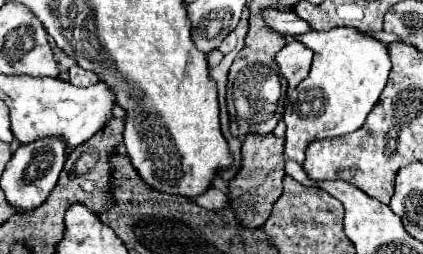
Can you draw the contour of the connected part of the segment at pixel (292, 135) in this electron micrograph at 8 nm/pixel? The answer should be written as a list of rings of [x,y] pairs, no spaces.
[[[333,27],[317,33],[309,31],[295,39],[315,53],[309,75],[291,91],[283,115],[287,123],[285,155],[303,165],[305,149],[311,141],[347,135],[365,123],[365,117],[387,83],[391,61],[385,43],[353,27]]]

